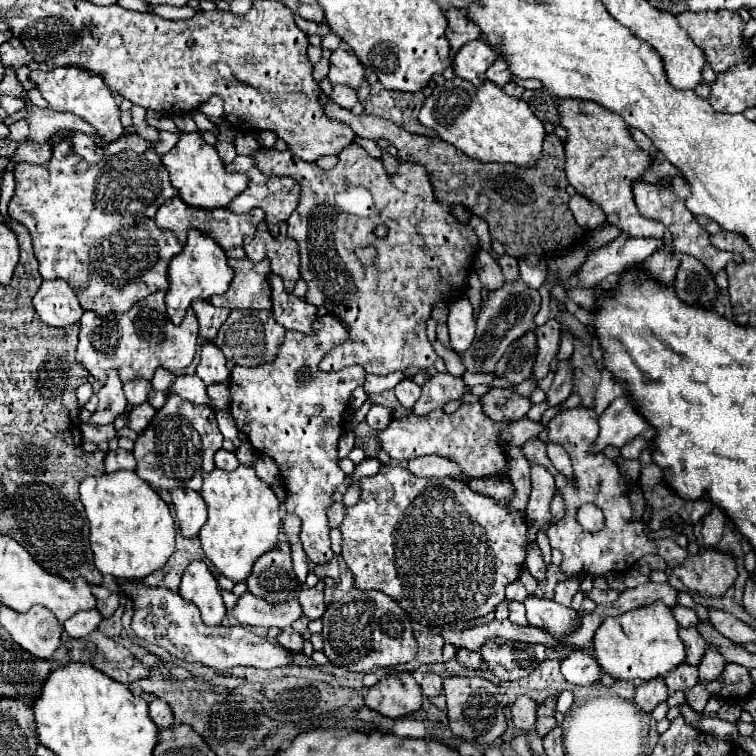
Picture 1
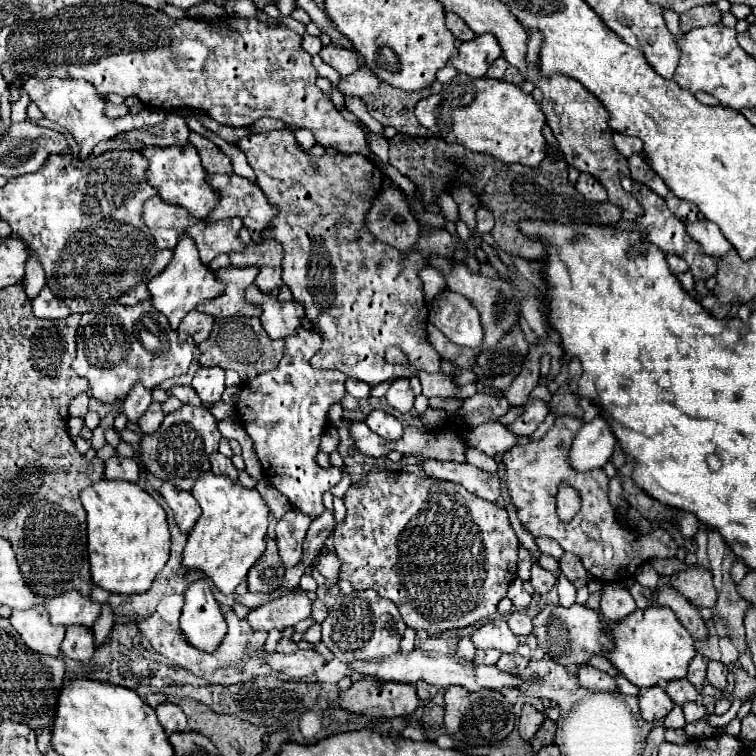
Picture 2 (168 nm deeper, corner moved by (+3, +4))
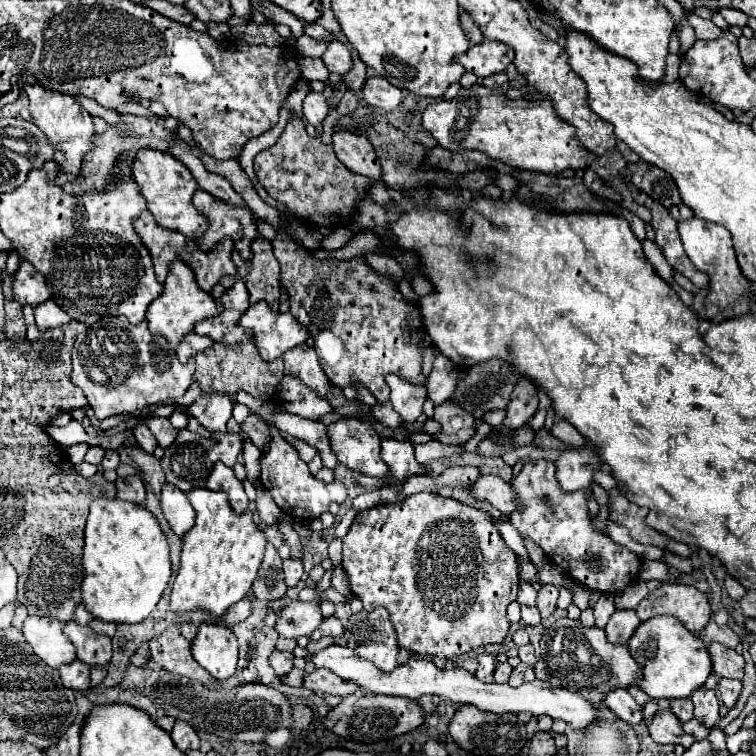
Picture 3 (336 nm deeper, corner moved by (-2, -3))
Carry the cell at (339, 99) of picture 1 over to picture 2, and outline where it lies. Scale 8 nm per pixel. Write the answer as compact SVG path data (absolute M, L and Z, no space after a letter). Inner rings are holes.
M360 67L356 73L342 77L340 79L340 93L342 95L356 95L356 97L364 97L364 95L372 95L378 91L378 77L368 69L368 67Z

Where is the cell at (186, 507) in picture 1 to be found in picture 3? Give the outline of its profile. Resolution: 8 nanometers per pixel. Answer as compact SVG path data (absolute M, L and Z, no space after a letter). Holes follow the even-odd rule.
M173 484L163 486L161 508L163 508L167 522L171 524L171 530L177 536L185 536L193 528L195 510L193 510L193 506L189 506L187 496L179 488L175 488Z

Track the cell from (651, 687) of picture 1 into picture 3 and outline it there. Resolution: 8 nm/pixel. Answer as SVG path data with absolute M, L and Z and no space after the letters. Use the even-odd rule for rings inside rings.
M669 708L659 710L651 722L649 722L649 734L657 744L683 744L685 748L693 744L693 736L685 734L681 728L681 722L673 718L673 712Z

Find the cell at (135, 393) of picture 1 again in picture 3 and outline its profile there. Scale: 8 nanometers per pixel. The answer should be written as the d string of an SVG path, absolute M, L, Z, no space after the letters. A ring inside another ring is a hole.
M141 422L141 424L137 424L137 426L133 426L133 436L135 436L137 444L139 444L145 452L153 452L153 450L155 450L157 440L153 438L151 430L149 430L143 422Z

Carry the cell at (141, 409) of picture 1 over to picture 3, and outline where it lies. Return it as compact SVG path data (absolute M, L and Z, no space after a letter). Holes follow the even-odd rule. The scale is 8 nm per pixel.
M151 418L151 420L147 420L147 426L149 426L151 434L157 438L159 446L167 448L169 444L173 444L177 430L171 426L171 422L167 418Z

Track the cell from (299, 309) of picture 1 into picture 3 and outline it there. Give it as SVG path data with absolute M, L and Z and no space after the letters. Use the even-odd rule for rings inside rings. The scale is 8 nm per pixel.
M267 302L251 304L241 316L239 324L253 330L257 350L265 360L283 356L283 352L303 344L309 336L305 326L301 326L291 314L273 312Z

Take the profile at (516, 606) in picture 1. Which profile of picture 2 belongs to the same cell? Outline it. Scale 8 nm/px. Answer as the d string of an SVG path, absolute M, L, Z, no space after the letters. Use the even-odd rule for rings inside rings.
M522 611L510 613L508 625L510 625L514 635L530 635L532 633L532 619L526 613L522 613Z

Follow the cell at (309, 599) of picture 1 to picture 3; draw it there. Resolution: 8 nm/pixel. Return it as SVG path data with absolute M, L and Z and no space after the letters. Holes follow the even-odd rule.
M327 616L323 618L321 626L311 634L311 640L319 640L323 636L341 636L343 634L343 624L339 622L337 616Z

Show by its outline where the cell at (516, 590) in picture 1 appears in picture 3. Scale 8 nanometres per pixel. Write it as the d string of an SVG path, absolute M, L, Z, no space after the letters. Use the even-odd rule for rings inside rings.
M521 606L521 620L529 626L535 626L541 622L541 616L539 616L539 610L537 606Z

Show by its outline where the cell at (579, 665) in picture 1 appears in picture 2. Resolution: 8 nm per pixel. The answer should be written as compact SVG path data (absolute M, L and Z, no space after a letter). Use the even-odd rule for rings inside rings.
M592 665L580 667L578 679L580 679L580 685L586 687L588 691L596 691L596 693L598 693L598 691L612 691L612 693L614 693L614 691L618 689L618 687L616 687L616 681L614 681L610 675L594 669Z

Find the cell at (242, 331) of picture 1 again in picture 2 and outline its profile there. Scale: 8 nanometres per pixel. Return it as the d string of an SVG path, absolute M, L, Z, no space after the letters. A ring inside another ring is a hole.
M232 317L232 319L216 319L210 337L198 345L200 357L198 363L202 367L222 367L234 369L242 379L254 379L262 371L272 371L284 353L282 339L268 339L264 335L264 327L260 327L260 319L254 317Z

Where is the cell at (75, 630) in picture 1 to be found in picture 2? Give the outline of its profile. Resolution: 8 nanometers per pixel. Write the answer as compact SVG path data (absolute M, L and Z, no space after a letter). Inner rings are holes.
M68 627L66 639L64 639L60 651L74 661L88 663L92 659L92 653L94 653L92 631L84 631L84 627Z

